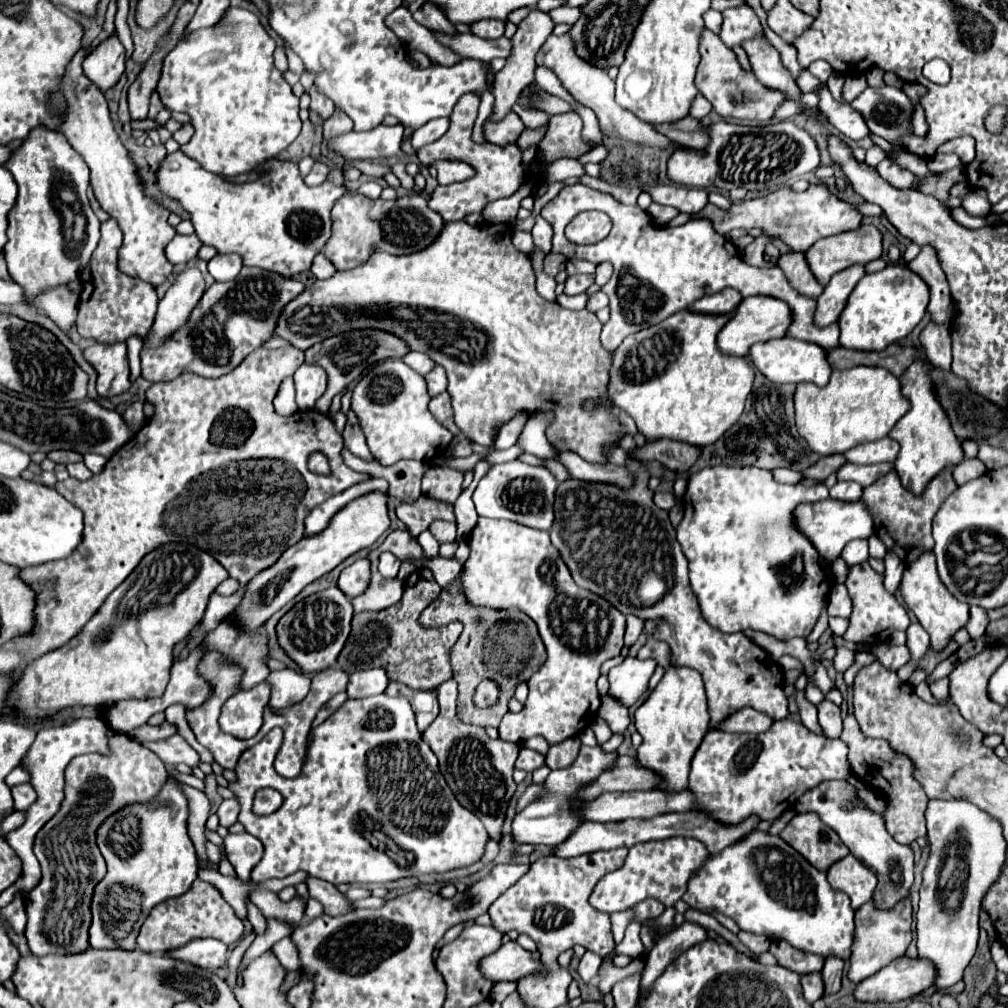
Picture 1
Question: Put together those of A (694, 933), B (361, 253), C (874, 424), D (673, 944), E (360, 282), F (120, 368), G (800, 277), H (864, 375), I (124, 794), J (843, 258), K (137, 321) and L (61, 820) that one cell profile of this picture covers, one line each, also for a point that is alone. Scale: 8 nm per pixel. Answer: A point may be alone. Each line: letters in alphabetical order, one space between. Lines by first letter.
A D
B
C H
E
F
G
I L
J
K

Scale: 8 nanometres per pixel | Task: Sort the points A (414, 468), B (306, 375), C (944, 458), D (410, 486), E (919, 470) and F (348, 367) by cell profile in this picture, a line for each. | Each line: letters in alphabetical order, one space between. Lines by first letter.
A D
B
C E
F

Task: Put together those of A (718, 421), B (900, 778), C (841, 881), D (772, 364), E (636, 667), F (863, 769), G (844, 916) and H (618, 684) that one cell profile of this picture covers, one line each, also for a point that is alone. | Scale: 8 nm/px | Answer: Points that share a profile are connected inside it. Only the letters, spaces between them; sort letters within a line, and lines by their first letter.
A
B F
C
D
E H
G

